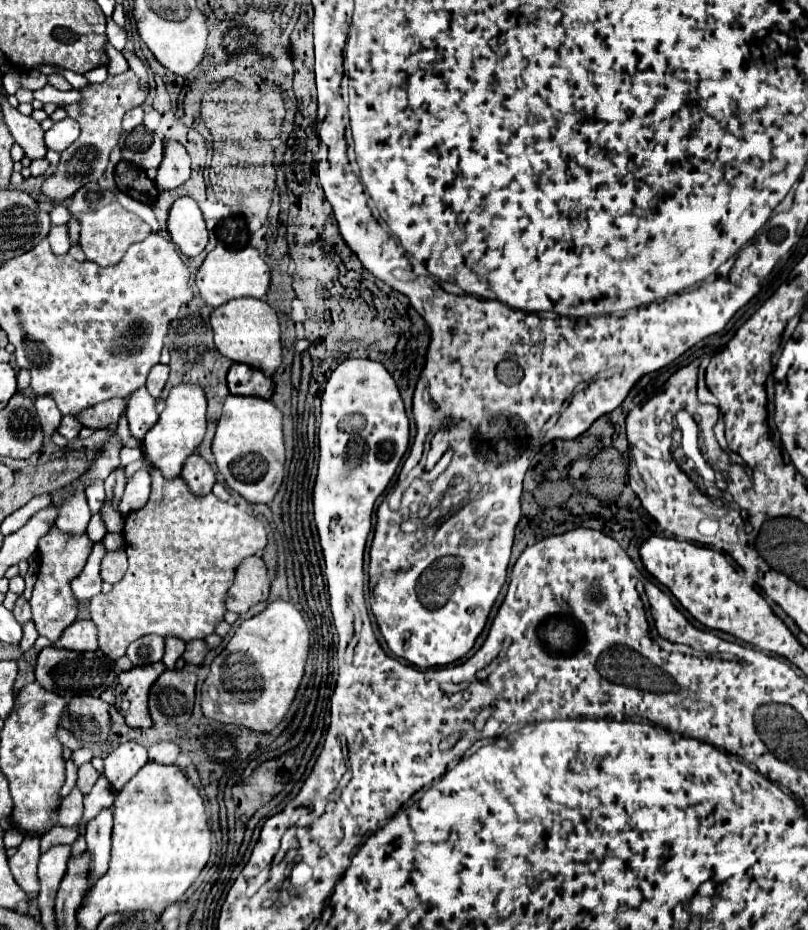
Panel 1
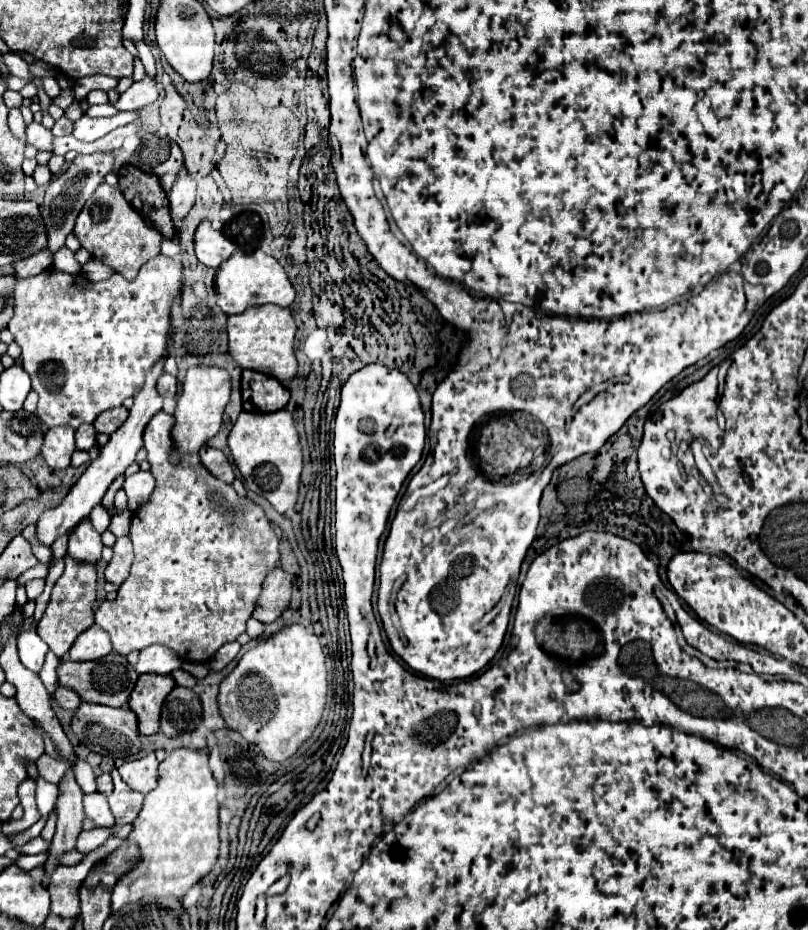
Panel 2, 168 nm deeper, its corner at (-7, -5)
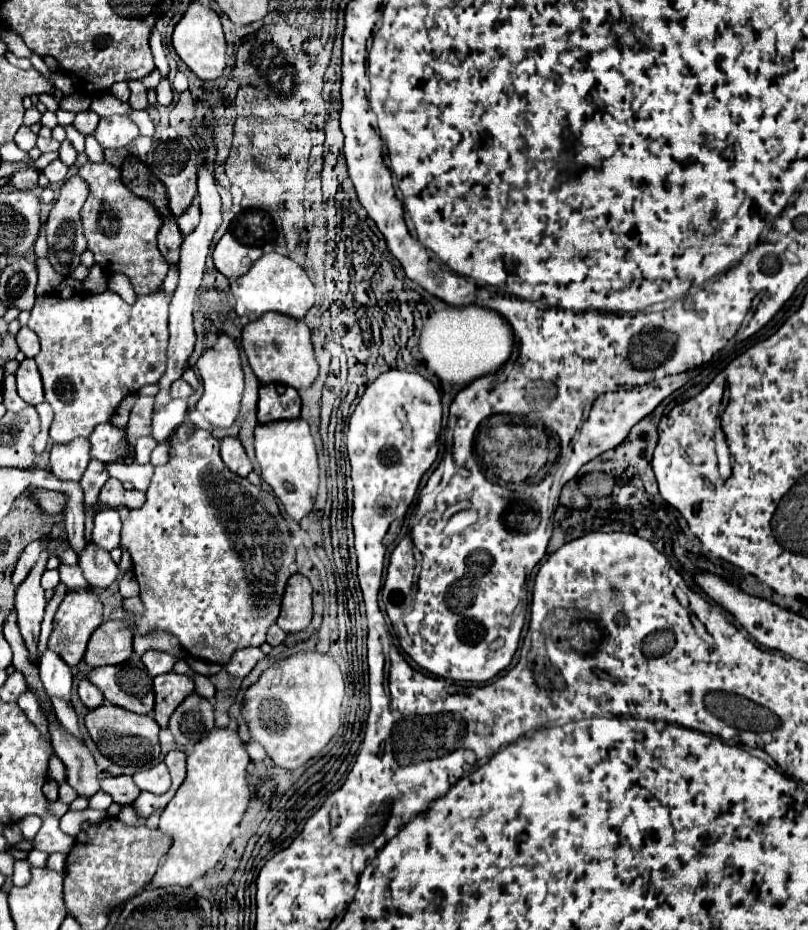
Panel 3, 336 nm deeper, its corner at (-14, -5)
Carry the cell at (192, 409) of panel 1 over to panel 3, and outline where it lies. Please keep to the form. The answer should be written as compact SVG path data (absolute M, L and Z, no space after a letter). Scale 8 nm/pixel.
M221 335L217 343L213 345L213 349L201 355L201 359L197 361L197 369L201 375L201 383L203 383L203 395L197 401L197 411L213 427L231 427L239 413L239 403L243 395L243 371L241 371L237 345L227 335Z

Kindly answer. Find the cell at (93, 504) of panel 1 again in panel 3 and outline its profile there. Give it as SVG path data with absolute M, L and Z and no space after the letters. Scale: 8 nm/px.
M101 511L95 515L95 527L93 527L93 543L99 547L111 551L119 547L121 543L121 519L117 511Z

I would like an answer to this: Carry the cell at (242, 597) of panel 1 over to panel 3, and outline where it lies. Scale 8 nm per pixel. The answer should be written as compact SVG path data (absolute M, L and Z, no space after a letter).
M295 573L289 577L283 601L281 601L281 613L277 617L277 625L283 631L299 631L305 629L311 621L311 583L307 577Z

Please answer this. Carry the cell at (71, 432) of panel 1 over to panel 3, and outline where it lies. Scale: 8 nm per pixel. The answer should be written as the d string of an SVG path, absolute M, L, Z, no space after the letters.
M111 423L95 427L95 431L89 437L89 443L91 443L91 455L101 463L117 461L119 457L125 457L129 451L129 439L125 431L115 429Z

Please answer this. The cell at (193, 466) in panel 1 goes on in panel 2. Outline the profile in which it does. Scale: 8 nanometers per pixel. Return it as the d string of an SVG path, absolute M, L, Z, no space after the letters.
M202 447L200 449L200 459L204 463L204 467L216 475L218 479L226 481L226 483L232 483L234 481L234 469L232 465L228 463L228 457L220 451L220 449L212 449L212 447Z

